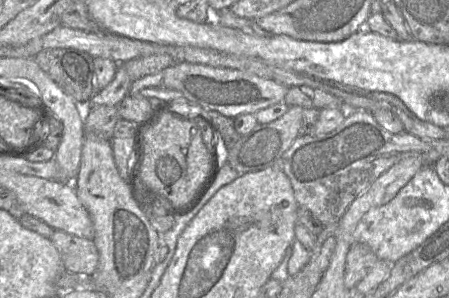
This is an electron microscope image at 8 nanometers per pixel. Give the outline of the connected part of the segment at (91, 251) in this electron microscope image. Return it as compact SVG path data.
M55 230L50 240L60 254L65 271L82 276L91 276L96 272L99 253L93 240L60 230Z

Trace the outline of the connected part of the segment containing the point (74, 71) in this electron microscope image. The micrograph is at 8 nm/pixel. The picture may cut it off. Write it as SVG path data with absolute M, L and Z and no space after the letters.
M49 48L34 60L68 96L87 109L85 104L96 93L93 56L76 48Z

